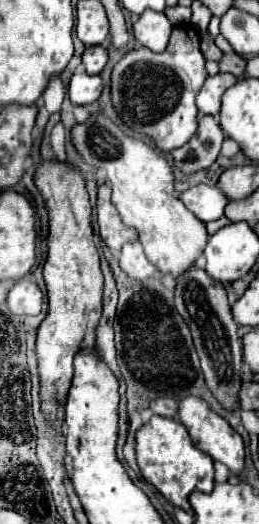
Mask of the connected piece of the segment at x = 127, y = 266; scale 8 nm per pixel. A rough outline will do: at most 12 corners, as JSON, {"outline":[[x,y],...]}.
{"outline":[[138,241],[124,245],[120,267],[138,281],[158,273]]}

